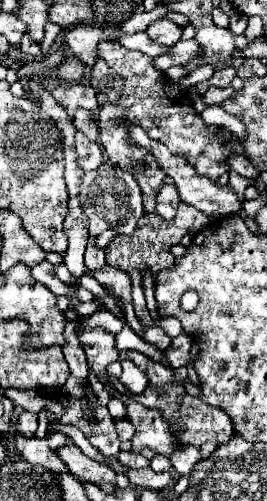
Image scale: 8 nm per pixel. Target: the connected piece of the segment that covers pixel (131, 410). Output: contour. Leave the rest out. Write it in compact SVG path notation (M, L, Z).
M134 400L125 402L125 405L127 407L126 419L135 427L132 440L141 440L141 442L131 442L133 454L141 454L141 450L149 446L153 452L169 456L175 448L179 448L179 444L175 444L175 436L171 436L171 430L159 416L159 410L145 408Z

